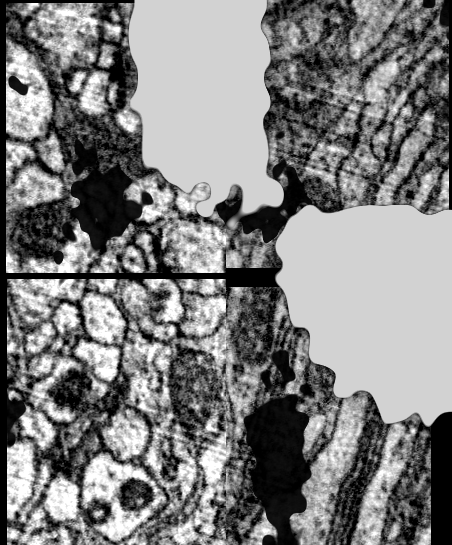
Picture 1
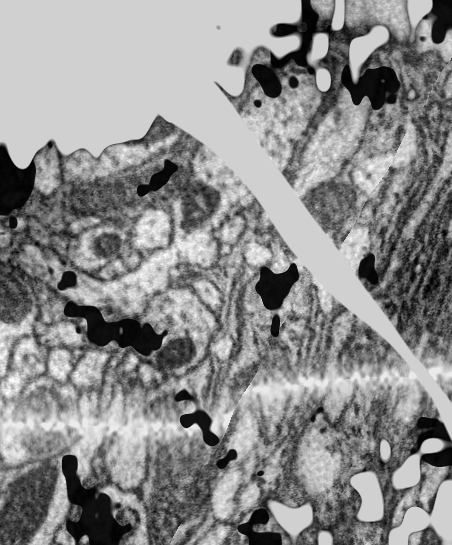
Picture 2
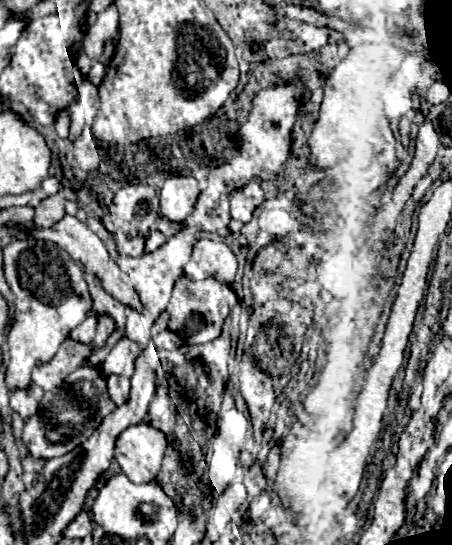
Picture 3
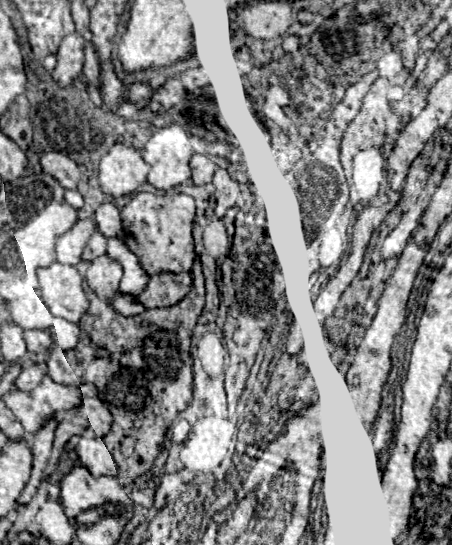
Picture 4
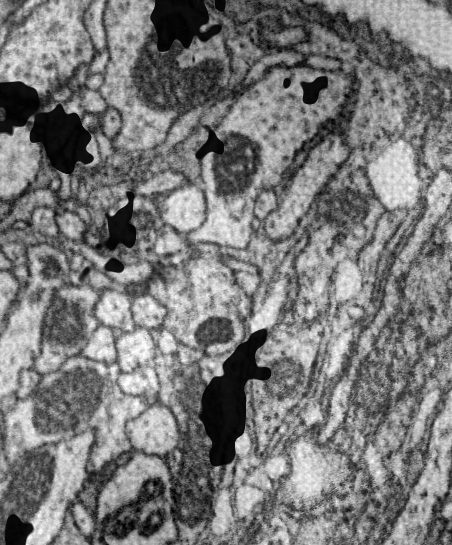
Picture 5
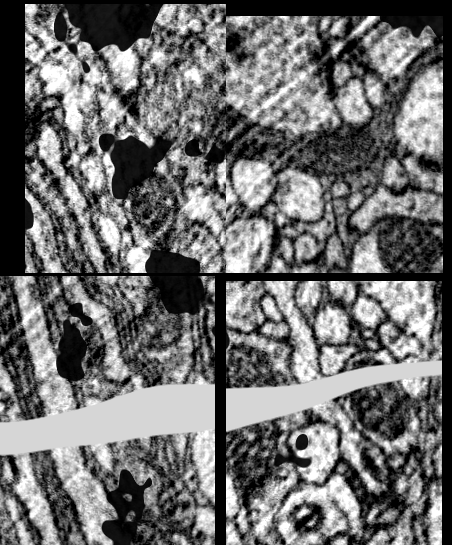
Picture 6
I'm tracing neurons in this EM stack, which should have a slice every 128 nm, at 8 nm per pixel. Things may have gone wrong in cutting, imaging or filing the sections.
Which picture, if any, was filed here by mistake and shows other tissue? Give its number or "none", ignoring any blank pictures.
none

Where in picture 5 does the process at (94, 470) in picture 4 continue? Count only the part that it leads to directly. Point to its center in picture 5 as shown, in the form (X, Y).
(156, 433)

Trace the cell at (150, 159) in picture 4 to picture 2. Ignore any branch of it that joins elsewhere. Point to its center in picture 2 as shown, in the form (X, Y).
(151, 232)

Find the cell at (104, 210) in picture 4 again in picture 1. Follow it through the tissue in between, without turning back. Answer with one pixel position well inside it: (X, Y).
(144, 240)

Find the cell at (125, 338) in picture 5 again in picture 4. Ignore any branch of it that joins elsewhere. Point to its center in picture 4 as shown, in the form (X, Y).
(61, 291)

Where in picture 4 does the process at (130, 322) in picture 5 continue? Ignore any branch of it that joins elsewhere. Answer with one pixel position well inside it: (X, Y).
(37, 341)

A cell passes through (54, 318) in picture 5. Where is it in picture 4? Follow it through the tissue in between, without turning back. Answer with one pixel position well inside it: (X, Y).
(14, 348)

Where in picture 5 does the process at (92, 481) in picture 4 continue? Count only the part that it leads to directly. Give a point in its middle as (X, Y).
(143, 488)

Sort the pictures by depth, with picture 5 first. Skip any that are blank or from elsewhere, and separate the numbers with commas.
5, 2, 3, 6, 1, 4

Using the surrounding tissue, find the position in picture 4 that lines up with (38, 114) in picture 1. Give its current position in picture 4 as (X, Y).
(8, 97)

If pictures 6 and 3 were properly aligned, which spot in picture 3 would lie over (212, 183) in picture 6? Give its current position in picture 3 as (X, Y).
(256, 195)

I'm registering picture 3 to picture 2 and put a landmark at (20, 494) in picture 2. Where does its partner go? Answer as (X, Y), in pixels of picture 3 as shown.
(35, 494)

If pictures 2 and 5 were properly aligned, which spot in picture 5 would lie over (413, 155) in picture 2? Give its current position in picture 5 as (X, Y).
(394, 188)

